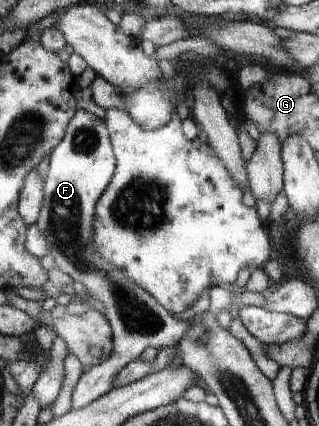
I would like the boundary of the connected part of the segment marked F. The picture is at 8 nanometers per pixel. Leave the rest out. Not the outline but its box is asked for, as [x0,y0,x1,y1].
[35,110,194,410]

